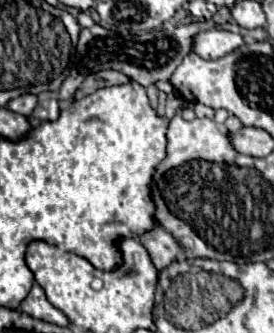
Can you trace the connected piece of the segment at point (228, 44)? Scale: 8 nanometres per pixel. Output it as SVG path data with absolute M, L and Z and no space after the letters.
M210 29L202 31L194 39L194 51L204 59L218 59L238 49L244 43L242 35L226 31L226 29Z

